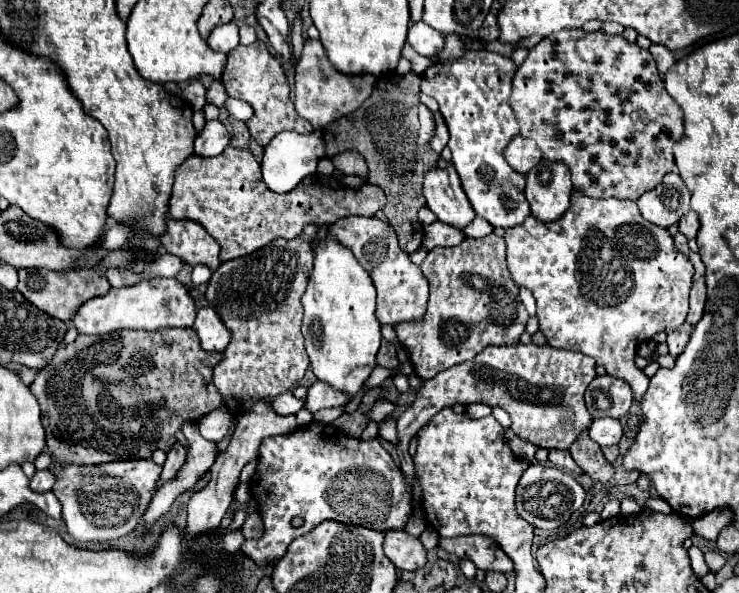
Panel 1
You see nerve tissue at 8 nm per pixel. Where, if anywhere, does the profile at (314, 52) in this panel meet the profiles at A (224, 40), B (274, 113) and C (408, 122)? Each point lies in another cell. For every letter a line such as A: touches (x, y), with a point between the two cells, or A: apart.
A: apart
B: touches (302, 116)
C: touches (357, 108)

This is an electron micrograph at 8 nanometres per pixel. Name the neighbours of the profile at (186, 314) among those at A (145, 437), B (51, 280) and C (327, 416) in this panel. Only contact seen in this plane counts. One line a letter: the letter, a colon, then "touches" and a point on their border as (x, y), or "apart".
A: touches (134, 329)
B: touches (87, 300)
C: apart

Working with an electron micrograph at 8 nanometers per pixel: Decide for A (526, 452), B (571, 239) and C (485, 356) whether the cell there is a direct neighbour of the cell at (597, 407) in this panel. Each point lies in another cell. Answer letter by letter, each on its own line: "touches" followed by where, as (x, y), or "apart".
A: apart
B: touches (624, 380)
C: touches (584, 401)

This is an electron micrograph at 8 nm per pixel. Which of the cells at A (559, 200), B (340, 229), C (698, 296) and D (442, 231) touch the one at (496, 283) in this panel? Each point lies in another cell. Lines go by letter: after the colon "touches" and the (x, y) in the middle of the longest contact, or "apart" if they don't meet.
A: apart
B: touches (426, 303)
C: apart
D: touches (447, 246)

